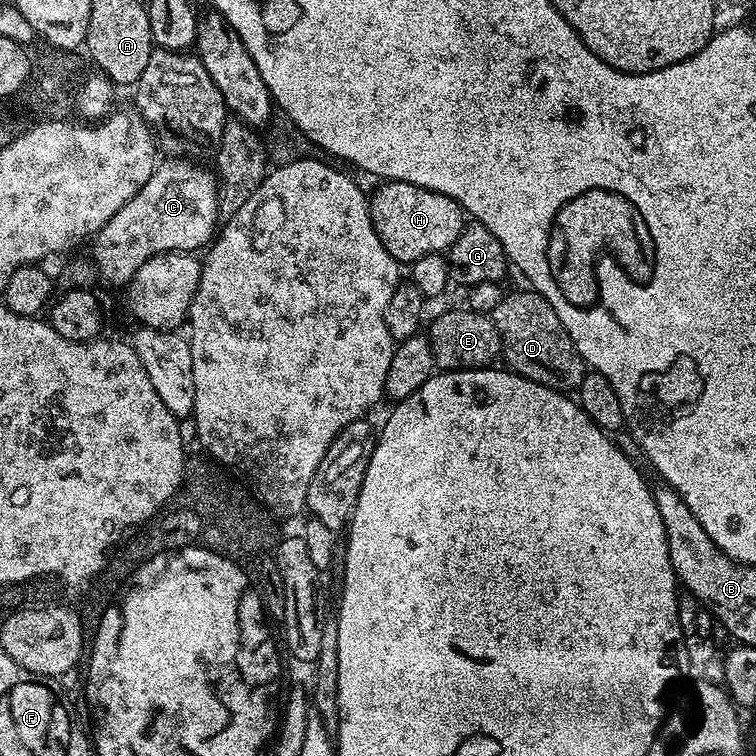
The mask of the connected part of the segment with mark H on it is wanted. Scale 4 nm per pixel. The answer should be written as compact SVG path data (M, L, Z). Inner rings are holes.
M389 180L379 186L381 188L370 196L374 230L382 246L386 246L388 253L401 265L411 265L412 261L426 258L435 252L447 253L458 234L462 234L466 213L464 207L454 202L454 198L426 190L422 186L414 186L405 180Z

